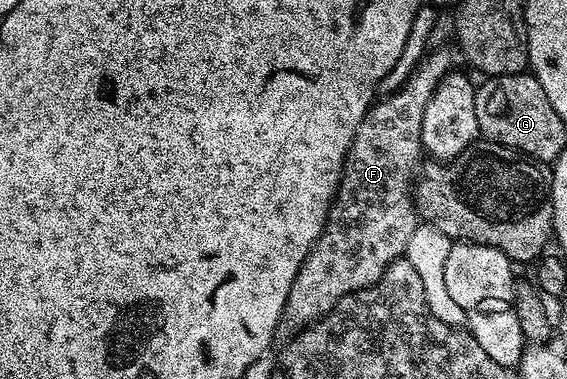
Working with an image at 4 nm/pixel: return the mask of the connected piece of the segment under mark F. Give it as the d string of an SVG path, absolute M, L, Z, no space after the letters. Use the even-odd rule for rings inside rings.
M440 49L437 53L429 52L424 60L417 65L416 70L406 79L404 85L399 86L389 95L385 101L377 100L375 104L368 110L368 114L362 119L362 123L358 127L358 131L354 135L354 139L350 143L350 151L348 159L344 162L344 174L340 176L340 185L336 189L336 197L332 201L332 206L328 212L328 218L324 224L322 235L317 239L316 245L308 253L308 258L302 263L302 267L298 271L298 275L294 279L294 283L290 287L290 295L284 304L284 310L280 316L280 322L276 324L276 337L282 339L291 339L300 332L301 329L307 329L309 325L313 325L319 321L321 317L326 316L333 307L339 303L346 295L357 293L363 289L370 288L374 283L378 283L378 279L382 279L382 275L386 271L386 267L390 267L390 263L394 263L398 258L405 256L410 248L410 235L416 230L418 224L418 214L414 204L414 174L417 172L418 166L421 164L422 146L420 143L420 132L422 131L422 115L426 113L426 103L430 103L430 95L434 95L436 84L440 82L447 73L453 72L452 53L448 49Z

